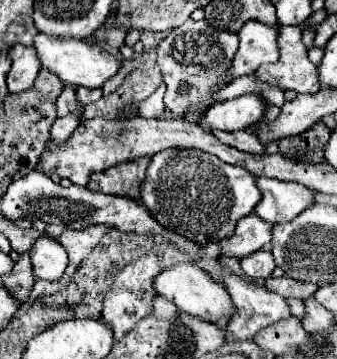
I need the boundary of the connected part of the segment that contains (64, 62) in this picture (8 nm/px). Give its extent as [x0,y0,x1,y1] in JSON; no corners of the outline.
[35,33,121,89]

